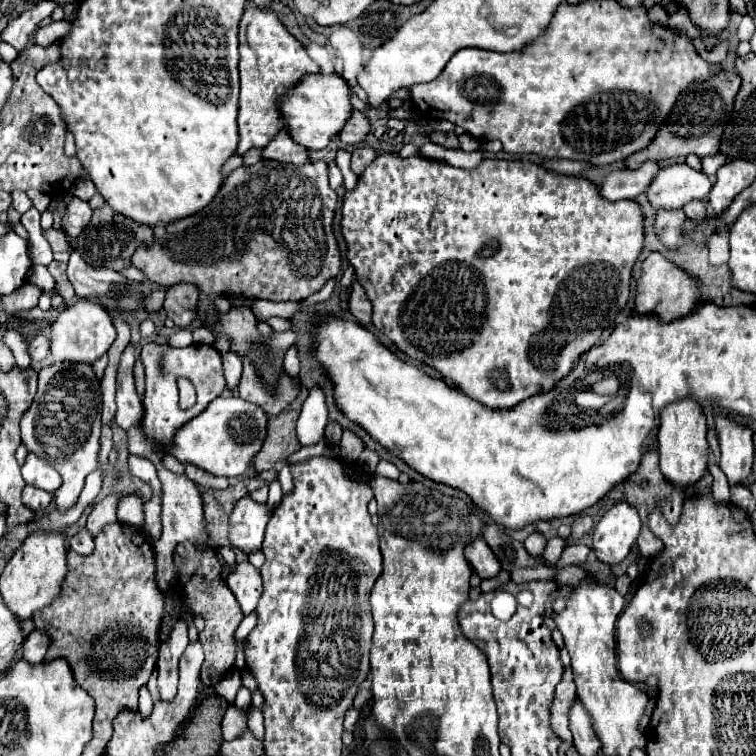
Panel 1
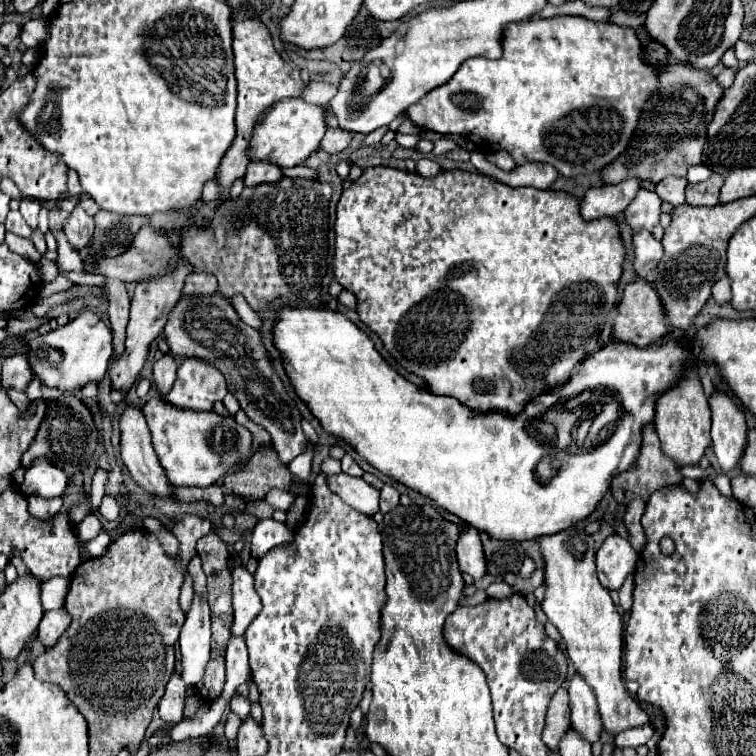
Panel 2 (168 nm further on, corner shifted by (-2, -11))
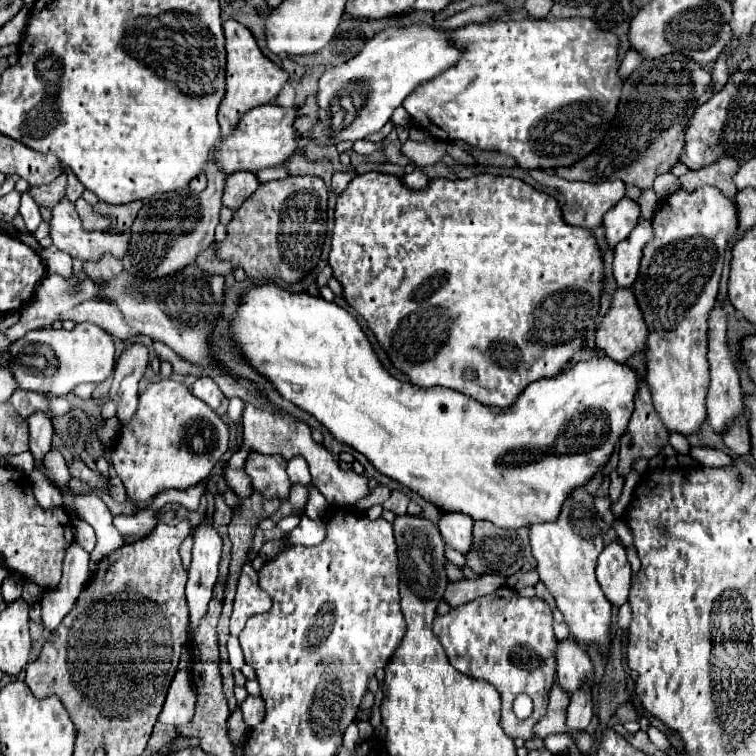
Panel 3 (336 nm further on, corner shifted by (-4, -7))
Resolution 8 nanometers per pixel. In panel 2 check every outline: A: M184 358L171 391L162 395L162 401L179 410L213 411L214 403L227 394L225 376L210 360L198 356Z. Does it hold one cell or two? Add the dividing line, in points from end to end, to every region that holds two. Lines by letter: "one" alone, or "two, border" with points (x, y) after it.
A: one

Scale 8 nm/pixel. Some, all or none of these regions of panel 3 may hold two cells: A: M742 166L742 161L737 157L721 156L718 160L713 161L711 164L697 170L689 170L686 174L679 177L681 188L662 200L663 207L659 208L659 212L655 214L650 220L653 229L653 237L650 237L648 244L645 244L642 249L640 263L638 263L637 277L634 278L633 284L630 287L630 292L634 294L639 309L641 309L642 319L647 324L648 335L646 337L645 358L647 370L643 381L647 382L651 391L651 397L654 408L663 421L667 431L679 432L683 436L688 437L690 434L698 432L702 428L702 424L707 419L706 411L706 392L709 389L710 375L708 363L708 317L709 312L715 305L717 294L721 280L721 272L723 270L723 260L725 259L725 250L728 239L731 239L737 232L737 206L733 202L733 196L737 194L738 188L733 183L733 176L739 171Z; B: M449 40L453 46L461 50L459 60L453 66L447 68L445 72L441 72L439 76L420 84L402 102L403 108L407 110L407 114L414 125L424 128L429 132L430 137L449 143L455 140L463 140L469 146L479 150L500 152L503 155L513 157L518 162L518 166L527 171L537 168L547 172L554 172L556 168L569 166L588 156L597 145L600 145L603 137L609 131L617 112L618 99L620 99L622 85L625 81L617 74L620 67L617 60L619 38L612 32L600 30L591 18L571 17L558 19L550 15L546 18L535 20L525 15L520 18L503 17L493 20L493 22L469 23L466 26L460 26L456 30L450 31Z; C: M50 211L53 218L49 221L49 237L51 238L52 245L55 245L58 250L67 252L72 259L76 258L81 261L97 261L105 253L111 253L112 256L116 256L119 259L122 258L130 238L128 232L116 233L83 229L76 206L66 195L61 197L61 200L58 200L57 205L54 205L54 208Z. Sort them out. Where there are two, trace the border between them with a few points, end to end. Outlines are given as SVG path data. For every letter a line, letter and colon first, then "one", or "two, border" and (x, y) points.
A: two, border (681, 187), (686, 191), (692, 191), (696, 187), (708, 184), (716, 187), (731, 199)
B: one
C: one

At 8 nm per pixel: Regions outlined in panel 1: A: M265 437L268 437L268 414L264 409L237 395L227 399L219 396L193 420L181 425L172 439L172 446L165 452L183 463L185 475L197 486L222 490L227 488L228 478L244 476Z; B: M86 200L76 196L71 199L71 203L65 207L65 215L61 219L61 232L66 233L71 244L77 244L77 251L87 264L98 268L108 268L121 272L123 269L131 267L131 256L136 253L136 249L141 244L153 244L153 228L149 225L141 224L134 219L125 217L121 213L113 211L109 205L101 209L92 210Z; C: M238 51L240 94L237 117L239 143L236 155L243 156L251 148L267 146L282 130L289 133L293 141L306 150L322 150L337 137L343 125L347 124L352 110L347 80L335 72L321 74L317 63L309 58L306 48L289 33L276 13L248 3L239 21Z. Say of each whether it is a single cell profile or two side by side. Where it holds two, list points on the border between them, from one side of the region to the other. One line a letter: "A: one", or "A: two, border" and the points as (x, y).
A: two, border (184, 465), (188, 463), (194, 464), (212, 474), (222, 475), (227, 478)
B: two, border (93, 210), (90, 219), (82, 231), (76, 237), (67, 237)
C: two, border (319, 73), (305, 74), (276, 101), (284, 123), (283, 129)

